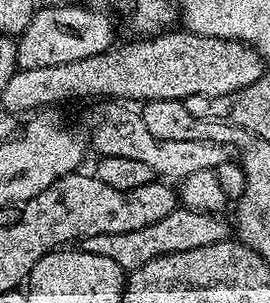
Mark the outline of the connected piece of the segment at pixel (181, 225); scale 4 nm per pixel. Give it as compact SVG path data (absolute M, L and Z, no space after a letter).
M177 206L173 212L166 214L166 218L150 226L142 226L142 230L126 230L126 234L94 234L79 241L78 248L81 252L110 258L110 262L118 262L118 266L125 270L141 268L159 256L178 254L182 250L198 250L198 246L214 246L229 239L230 224L224 218L215 212L199 212Z

